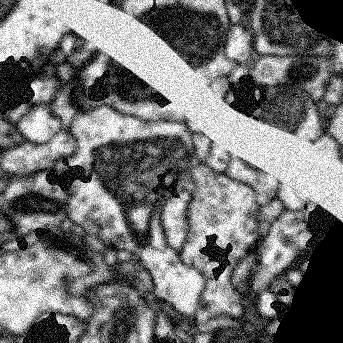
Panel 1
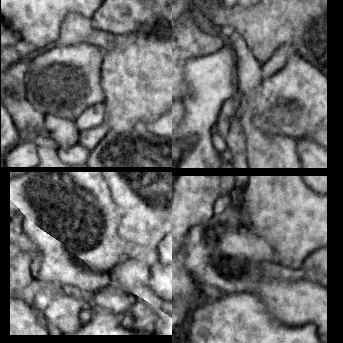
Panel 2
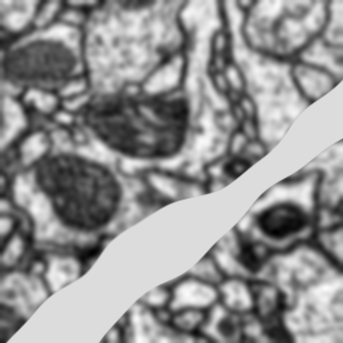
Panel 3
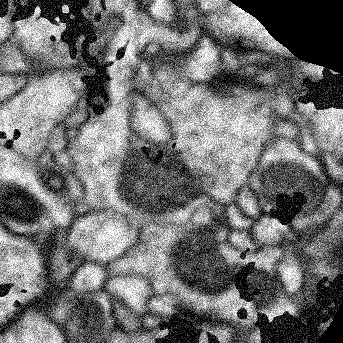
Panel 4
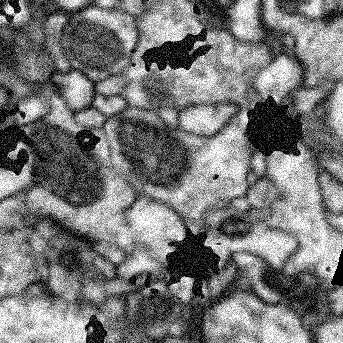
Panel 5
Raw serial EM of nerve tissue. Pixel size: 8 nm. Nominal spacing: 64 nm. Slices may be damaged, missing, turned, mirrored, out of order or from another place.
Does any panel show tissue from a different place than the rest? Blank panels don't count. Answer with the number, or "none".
none

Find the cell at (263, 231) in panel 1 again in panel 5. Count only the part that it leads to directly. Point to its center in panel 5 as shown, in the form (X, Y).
(132, 7)

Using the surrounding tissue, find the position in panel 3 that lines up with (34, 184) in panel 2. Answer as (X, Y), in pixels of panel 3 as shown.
(43, 172)

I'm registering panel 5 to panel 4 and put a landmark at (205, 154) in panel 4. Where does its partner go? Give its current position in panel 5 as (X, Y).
(177, 81)

